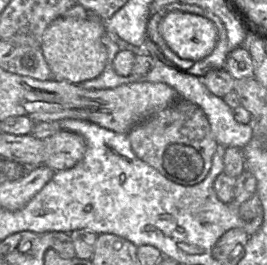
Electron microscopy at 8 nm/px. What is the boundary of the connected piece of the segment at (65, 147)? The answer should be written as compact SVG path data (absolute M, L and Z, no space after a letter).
M61 130L45 141L45 166L55 172L70 169L80 162L86 152L83 136Z

